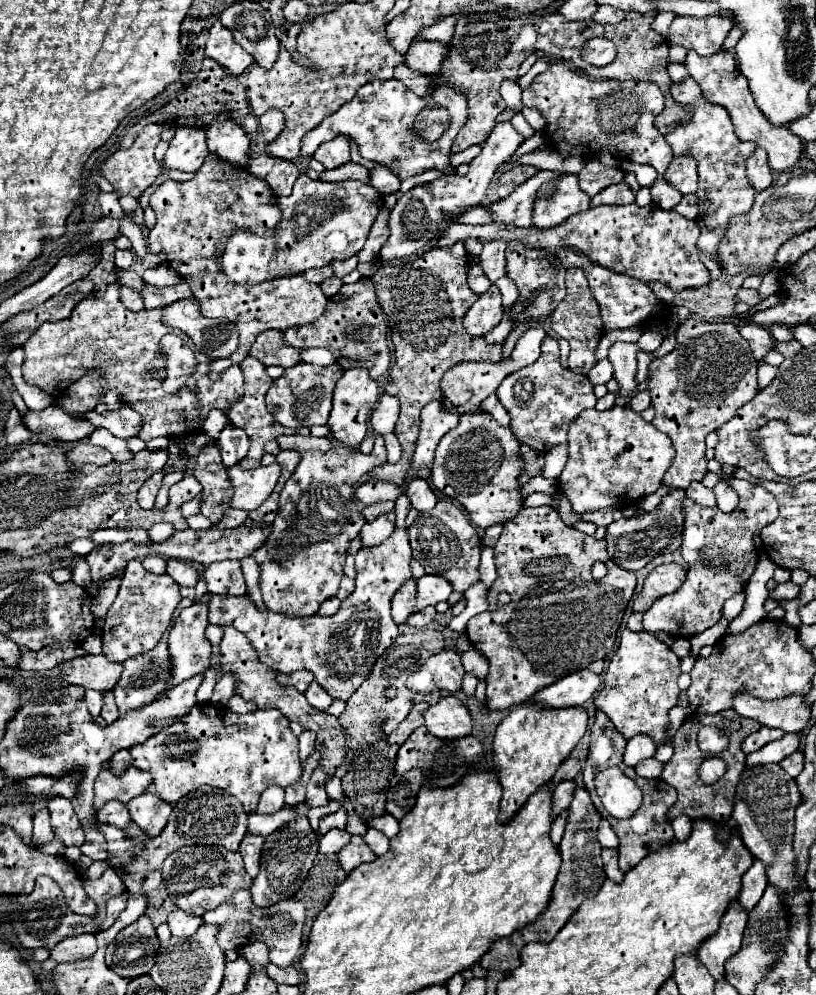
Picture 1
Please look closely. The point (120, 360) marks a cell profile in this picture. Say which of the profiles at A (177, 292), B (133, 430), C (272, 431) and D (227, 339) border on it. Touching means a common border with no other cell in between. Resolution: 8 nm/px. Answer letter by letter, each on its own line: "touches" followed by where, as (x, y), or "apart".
A: touches (153, 308)
B: touches (139, 413)
C: touches (243, 388)
D: touches (163, 322)

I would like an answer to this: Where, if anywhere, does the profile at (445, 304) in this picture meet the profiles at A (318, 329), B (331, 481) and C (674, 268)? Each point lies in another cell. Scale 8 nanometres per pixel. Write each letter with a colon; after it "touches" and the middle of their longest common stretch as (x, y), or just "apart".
A: touches (383, 312)
B: touches (368, 473)
C: touches (450, 246)

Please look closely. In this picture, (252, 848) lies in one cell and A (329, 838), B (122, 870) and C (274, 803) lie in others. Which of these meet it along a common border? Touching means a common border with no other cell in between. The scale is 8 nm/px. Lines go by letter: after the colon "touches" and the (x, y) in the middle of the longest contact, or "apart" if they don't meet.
A: apart
B: touches (240, 842)
C: apart

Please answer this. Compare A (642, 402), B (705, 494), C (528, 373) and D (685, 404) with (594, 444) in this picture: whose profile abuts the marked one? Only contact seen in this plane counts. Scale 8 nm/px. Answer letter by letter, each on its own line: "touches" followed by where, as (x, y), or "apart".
A: touches (633, 410)
B: apart
C: touches (573, 420)
D: touches (672, 446)

